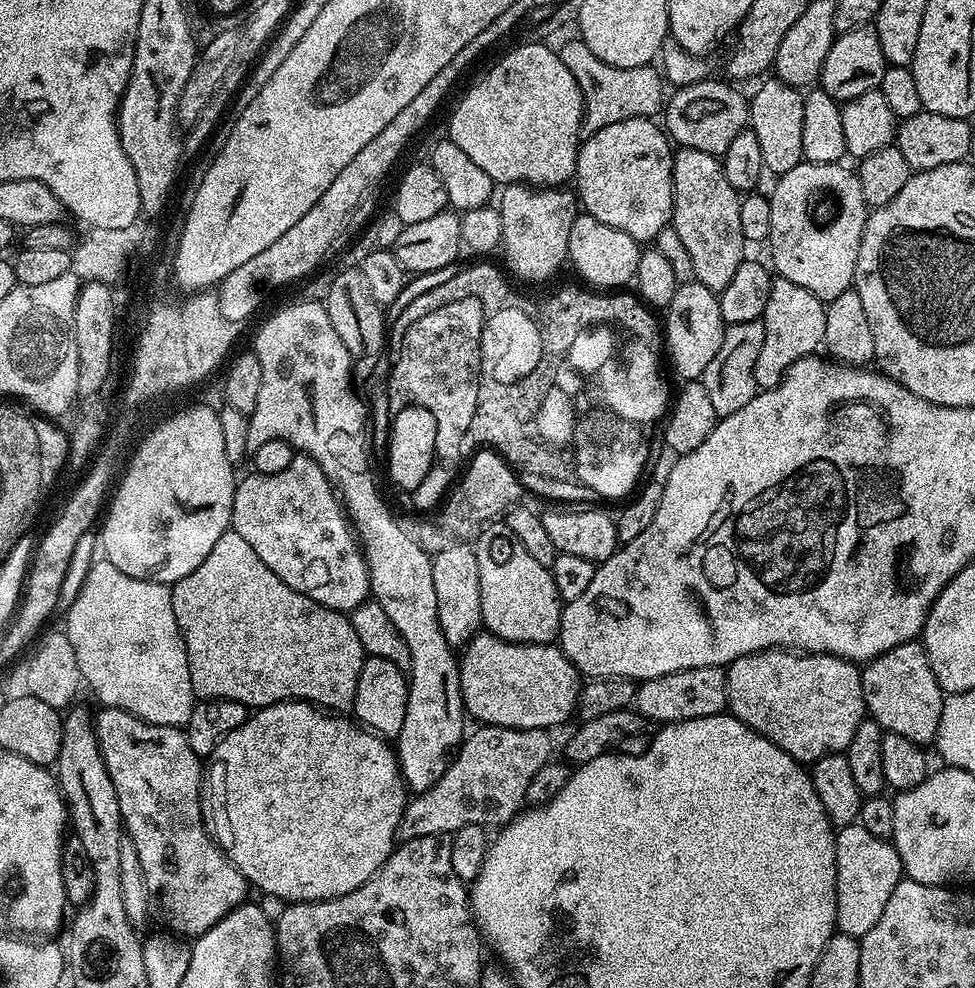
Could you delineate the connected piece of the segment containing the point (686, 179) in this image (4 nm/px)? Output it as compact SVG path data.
M679 147L672 158L672 197L670 224L678 232L678 238L685 243L693 259L695 281L718 294L734 278L735 271L746 256L746 241L742 226L739 225L740 194L727 181L723 163L717 157L702 150Z

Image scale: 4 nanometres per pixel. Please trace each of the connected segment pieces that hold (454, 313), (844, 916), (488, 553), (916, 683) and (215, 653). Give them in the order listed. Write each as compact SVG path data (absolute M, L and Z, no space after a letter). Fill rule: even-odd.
M475 298L444 304L410 326L398 343L400 353L396 356L396 365L387 373L387 388L392 391L392 400L420 400L420 408L434 414L434 422L440 429L440 456L448 456L448 460L435 464L436 468L431 465L426 478L411 489L412 504L420 511L417 513L428 514L424 512L432 507L435 509L457 479L456 448L462 448L461 439L465 437L468 420L473 416L473 400L480 378L483 326L484 308Z
M857 822L848 824L836 832L836 926L843 935L857 938L870 934L870 929L882 918L882 910L886 910L886 902L890 894L894 894L894 886L905 879L902 858L891 840L874 838Z
M493 522L475 537L474 547L478 558L478 578L482 594L483 627L492 635L511 644L551 644L560 635L560 613L562 601L554 586L554 578L549 568L542 566L518 542L507 523Z
M911 640L902 646L894 646L894 650L886 650L878 658L867 661L863 665L862 694L867 715L878 722L885 732L902 734L902 738L910 738L910 742L928 746L935 741L938 734L938 722L942 722L942 706L946 693L938 686L934 678L934 670L930 670L930 658L926 654L923 643Z
M226 531L218 542L214 542L214 550L206 554L206 562L198 566L186 578L182 578L176 584L171 585L174 617L178 622L178 630L184 639L184 649L188 659L188 669L190 670L190 682L192 683L193 697L200 700L233 700L242 702L250 710L265 708L271 704L277 704L283 700L307 700L310 704L315 704L321 710L327 710L332 714L348 714L352 712L352 703L358 690L358 674L362 674L362 666L366 659L366 653L362 642L358 642L358 634L354 634L354 626L351 619L345 613L335 612L333 608L322 606L314 602L314 598L306 598L302 594L295 592L254 550L244 541L242 534L234 531Z

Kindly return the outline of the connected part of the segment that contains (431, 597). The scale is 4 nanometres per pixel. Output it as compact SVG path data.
M297 300L297 304L278 309L256 332L254 351L262 366L262 390L258 390L258 406L248 418L248 446L254 449L262 442L290 442L292 448L318 462L343 503L368 563L371 595L386 610L390 622L402 634L406 650L410 650L406 722L402 722L400 735L395 737L394 751L405 785L419 794L442 778L450 757L466 736L460 662L450 642L446 642L442 626L438 626L432 556L418 542L410 542L406 530L400 528L400 520L392 517L376 489L368 465L366 404L352 389L354 357L338 338L323 303Z

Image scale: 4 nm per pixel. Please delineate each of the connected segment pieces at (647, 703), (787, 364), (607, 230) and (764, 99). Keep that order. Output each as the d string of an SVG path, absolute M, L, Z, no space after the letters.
M723 667L691 668L650 678L637 687L634 701L634 710L653 720L657 726L719 716L727 707L728 678Z
M777 275L770 286L770 298L766 302L764 321L764 337L762 338L762 354L758 354L758 362L754 362L754 378L757 389L773 388L782 382L794 362L804 356L811 356L824 342L826 334L825 301L819 300L810 290L802 286L794 286L786 277Z
M578 214L574 218L574 226L570 226L568 260L576 267L577 274L597 289L620 290L625 287L623 284L631 285L638 270L641 251L641 245L630 238L630 234L614 230L614 226L606 226L606 222L598 222L598 218L593 216Z
M775 78L768 79L763 81L765 84L756 93L751 93L748 119L750 121L750 131L756 135L758 146L762 149L762 162L765 169L769 173L779 174L794 170L794 166L798 166L804 160L804 151L802 150L802 110L804 109L804 98L801 89L792 88L789 84L784 84Z

